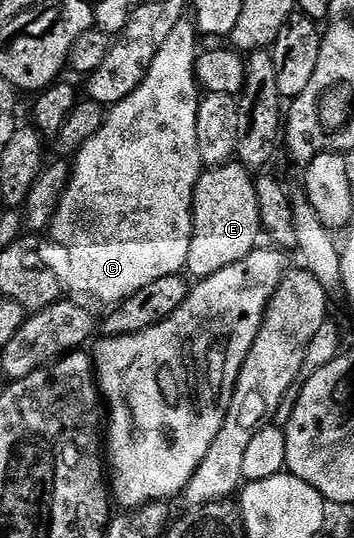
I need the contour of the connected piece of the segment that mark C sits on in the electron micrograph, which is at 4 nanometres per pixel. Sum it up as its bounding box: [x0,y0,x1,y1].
[40,21,204,305]

